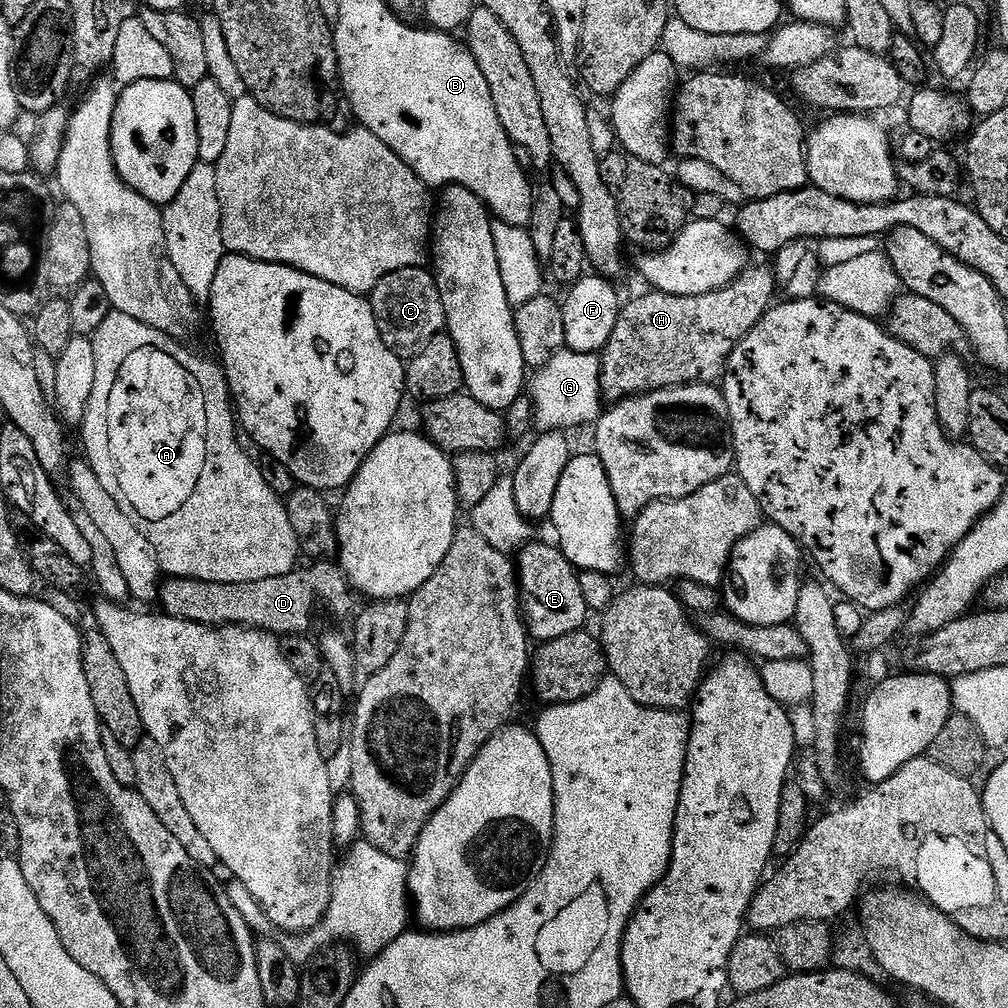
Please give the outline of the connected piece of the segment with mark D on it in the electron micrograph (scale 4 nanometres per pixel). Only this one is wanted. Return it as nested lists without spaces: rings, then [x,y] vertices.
[[[316,562],[312,568],[297,567],[290,574],[282,574],[278,578],[262,578],[262,582],[249,584],[223,584],[222,582],[206,582],[205,580],[187,580],[181,576],[168,578],[161,583],[158,604],[161,604],[163,615],[173,616],[186,622],[198,622],[202,626],[211,628],[259,628],[262,632],[269,632],[272,636],[283,638],[298,636],[309,631],[312,619],[316,616],[316,607],[325,604],[336,616],[353,615],[352,596],[354,589],[348,583],[339,563]]]

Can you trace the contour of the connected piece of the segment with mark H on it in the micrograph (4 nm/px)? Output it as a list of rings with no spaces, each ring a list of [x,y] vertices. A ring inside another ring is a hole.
[[[749,266],[732,283],[717,292],[697,296],[671,296],[655,290],[645,291],[645,296],[623,305],[617,325],[614,326],[609,342],[602,351],[600,366],[600,394],[605,401],[619,402],[629,396],[644,396],[679,384],[716,384],[723,377],[730,354],[754,330],[757,322],[773,307],[772,295],[778,281],[771,267]]]

